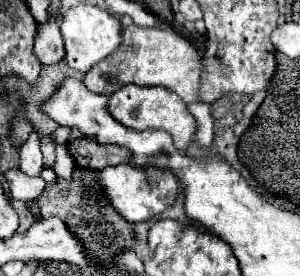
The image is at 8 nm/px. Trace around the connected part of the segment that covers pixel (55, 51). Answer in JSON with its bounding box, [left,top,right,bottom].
[35,19,65,65]

